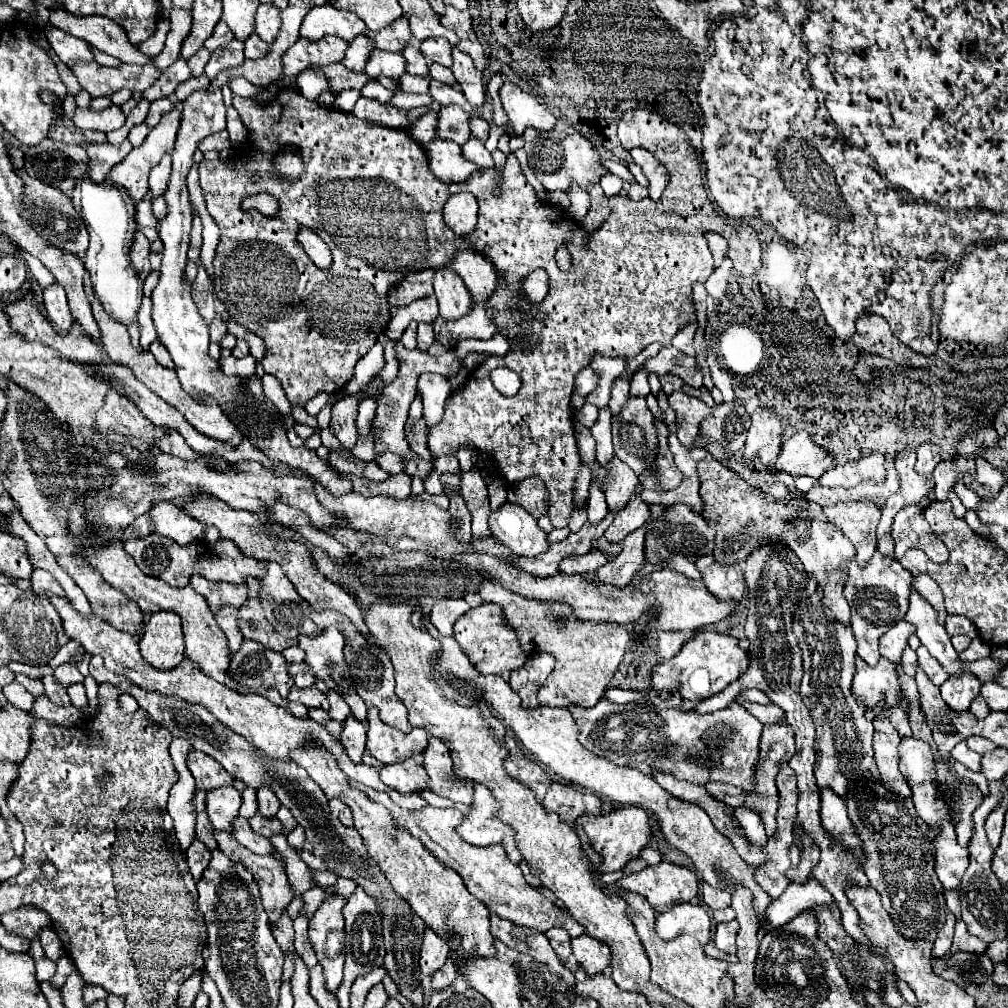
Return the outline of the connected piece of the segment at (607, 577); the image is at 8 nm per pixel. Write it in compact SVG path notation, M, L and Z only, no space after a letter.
M645 527L635 529L631 535L623 539L623 551L613 561L605 563L595 571L593 583L613 585L617 589L627 587L633 579L633 575L643 567L645 555L643 555L643 539L645 539Z

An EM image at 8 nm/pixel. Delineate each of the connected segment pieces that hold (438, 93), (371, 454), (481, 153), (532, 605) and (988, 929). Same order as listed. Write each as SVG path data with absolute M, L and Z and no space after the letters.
M431 79L431 87L429 87L429 93L431 93L431 97L435 99L435 101L439 101L441 105L461 105L467 113L473 113L473 109L471 109L471 105L465 101L465 95L461 93L461 91L457 91L455 87L451 87L451 85L445 85L445 83L441 83L441 81L433 81Z
M369 433L365 439L359 439L359 441L355 443L355 447L349 449L349 451L353 451L353 457L365 459L365 461L371 461L371 459L377 457L377 453L375 453L375 449L373 449L373 437L371 437L371 433Z
M469 139L463 147L461 153L465 155L465 159L469 159L471 163L475 163L477 167L493 167L493 159L491 153L485 149L485 145L477 139Z
M483 581L477 595L483 603L493 603L503 609L505 623L507 627L513 627L527 657L535 653L551 653L555 657L555 669L545 687L539 691L539 705L557 705L557 699L565 699L581 707L597 705L631 643L631 633L627 627L617 623L579 621L565 603L523 599L491 581Z
M989 787L989 797L985 797L985 801L981 803L981 807L975 809L973 813L973 837L967 845L969 849L969 867L961 879L959 885L959 899L961 899L961 915L963 921L967 923L967 929L971 935L983 939L985 943L991 943L995 939L1003 939L1007 935L1007 917L1003 913L1003 903L997 891L1001 891L1001 883L997 879L997 875L993 875L991 869L991 861L993 861L993 849L987 841L985 835L985 819L987 815L1001 803L1001 787Z

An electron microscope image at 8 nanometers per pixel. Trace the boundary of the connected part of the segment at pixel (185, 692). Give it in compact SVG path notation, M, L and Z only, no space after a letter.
M49 597L57 609L57 613L61 615L63 619L63 629L67 633L69 639L75 639L77 643L81 643L81 647L85 649L85 653L89 655L101 655L105 659L105 667L113 673L119 673L119 675L125 675L127 679L131 679L135 685L139 685L141 689L147 689L147 691L159 691L159 693L165 693L165 695L177 695L185 701L191 701L191 703L199 703L203 707L207 707L221 723L225 723L231 731L235 731L237 735L249 739L249 743L253 743L253 747L257 747L259 751L265 751L265 755L273 757L273 759L289 759L289 751L293 751L293 747L301 747L301 743L305 743L305 739L309 739L309 731L313 731L313 739L317 739L317 743L321 743L321 747L325 747L325 751L329 751L335 759L337 759L337 765L339 769L351 777L353 781L359 781L367 787L375 787L375 789L381 789L385 793L389 793L389 797L403 809L407 811L415 811L415 809L421 809L427 805L427 801L421 797L421 795L401 795L399 791L393 791L389 789L381 779L379 779L379 773L377 769L373 767L367 767L363 763L353 763L343 745L333 739L327 729L323 725L319 725L317 721L313 719L297 719L295 715L291 715L287 709L271 703L269 699L265 699L263 695L259 693L239 693L239 691L233 691L229 689L227 685L211 679L209 675L201 673L201 669L189 661L189 659L183 659L175 669L169 669L169 671L161 671L161 669L155 669L153 665L149 665L141 653L139 653L139 643L135 641L133 635L125 635L125 631L119 631L115 629L113 625L109 623L103 623L103 619L97 619L97 615L89 615L89 617L81 617L67 599L63 597Z

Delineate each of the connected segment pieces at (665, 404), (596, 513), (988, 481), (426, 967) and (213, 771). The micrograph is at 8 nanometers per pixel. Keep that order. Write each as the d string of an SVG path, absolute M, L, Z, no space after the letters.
M659 393L657 395L657 399L661 401L661 409L663 409L663 421L667 423L667 427L669 427L669 431L672 433L676 433L677 431L677 415L675 415L675 411L671 409L671 405L669 405L669 401L667 401L667 395L665 393Z
M599 485L591 487L591 497L589 497L589 509L587 509L587 517L591 523L599 523L605 519L605 513L609 513L607 503L605 503L605 495L599 489Z
M975 457L975 465L977 465L977 479L969 479L965 477L965 485L969 489L973 489L981 499L995 499L997 491L1001 491L1001 487L1005 485L1005 479L1007 479L1007 473L993 467L989 461L981 459L981 457Z
M431 929L425 931L425 939L423 939L423 947L421 947L421 959L419 959L419 967L423 975L433 975L435 971L439 971L449 955L449 945Z
M193 751L189 755L189 771L193 773L199 789L217 789L233 783L233 775L229 775L213 757Z

